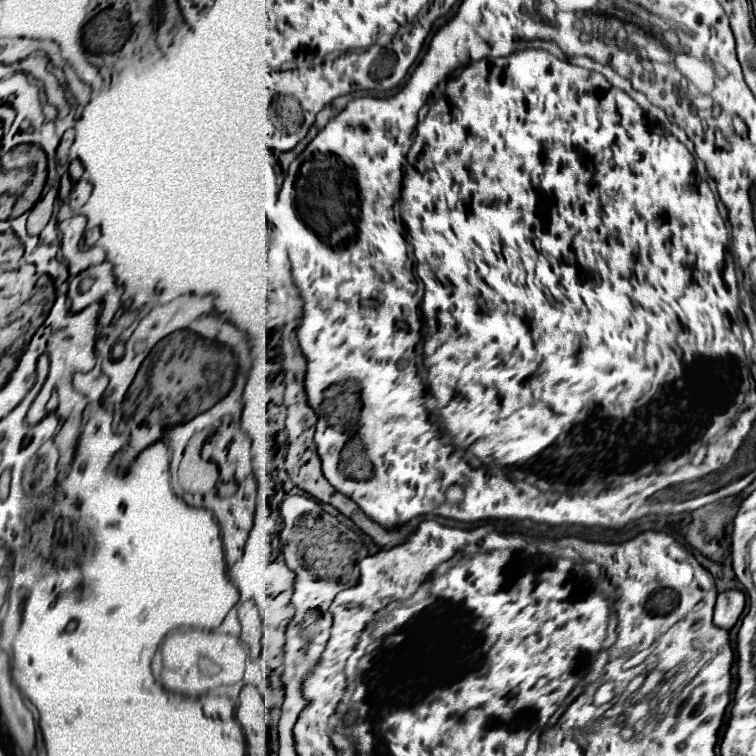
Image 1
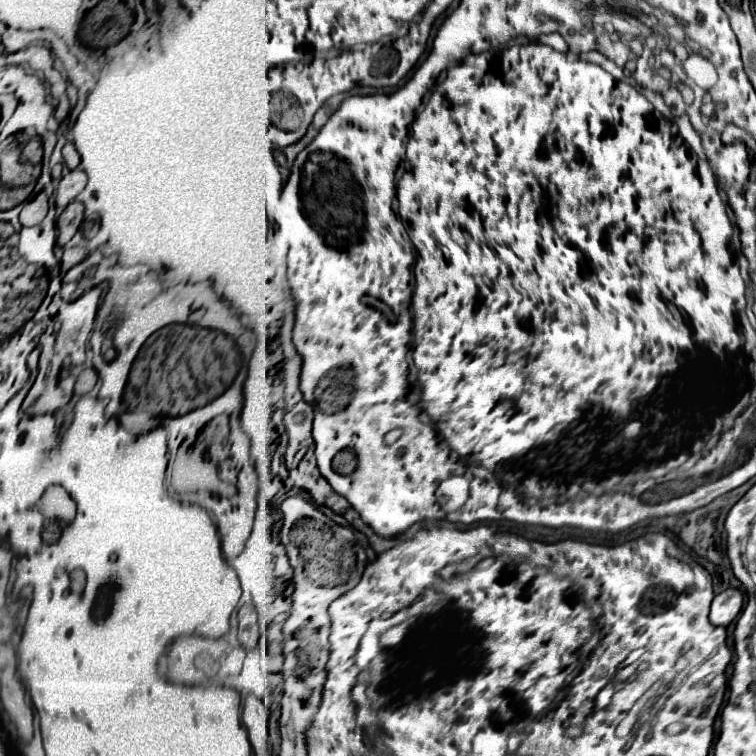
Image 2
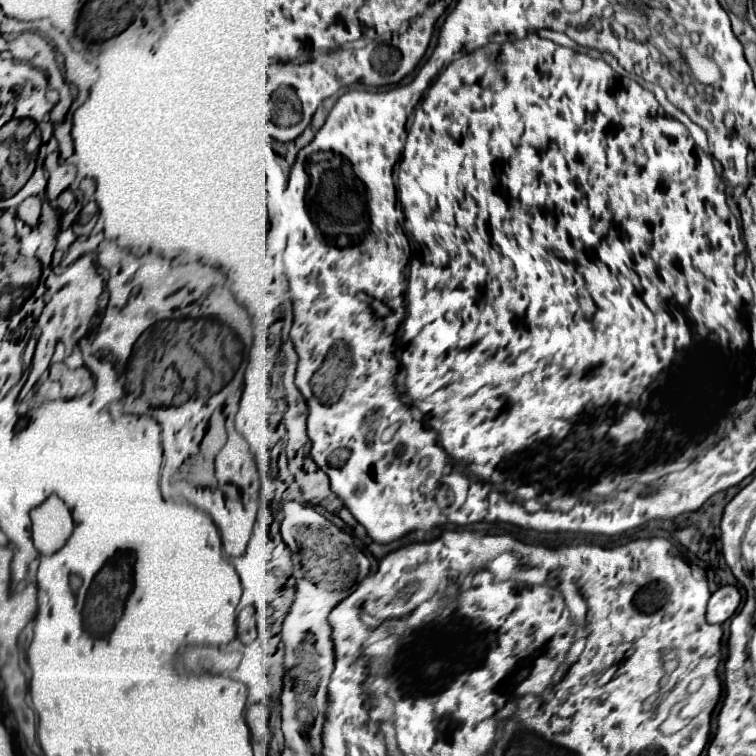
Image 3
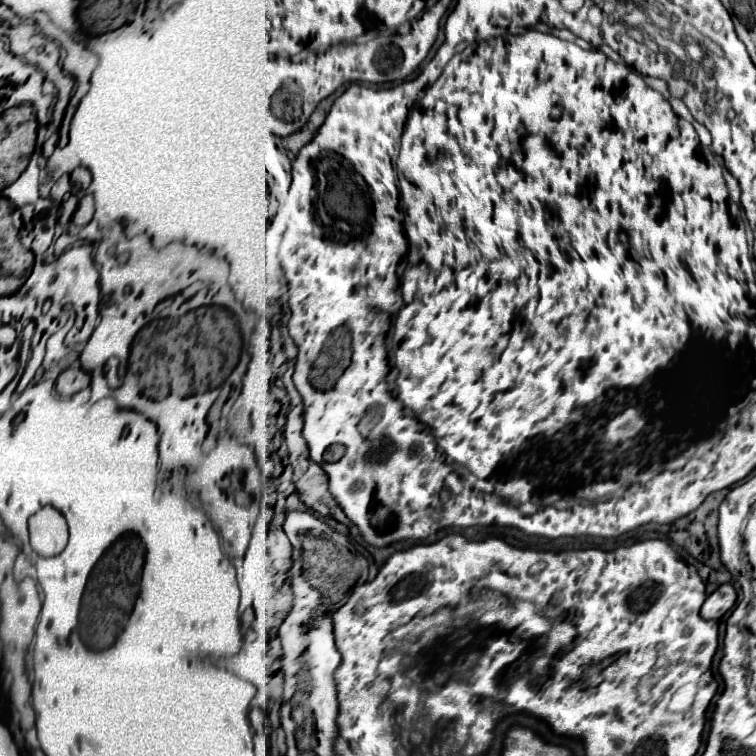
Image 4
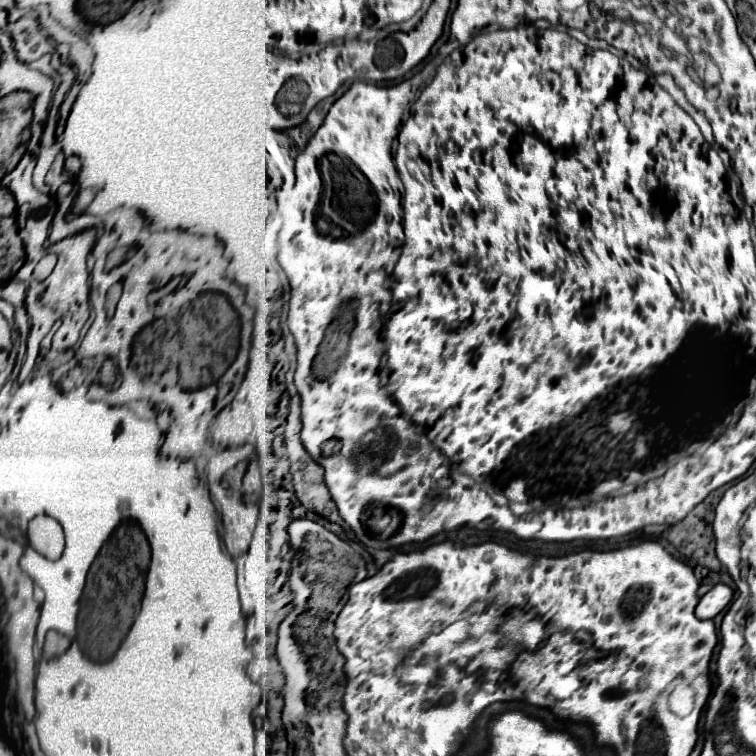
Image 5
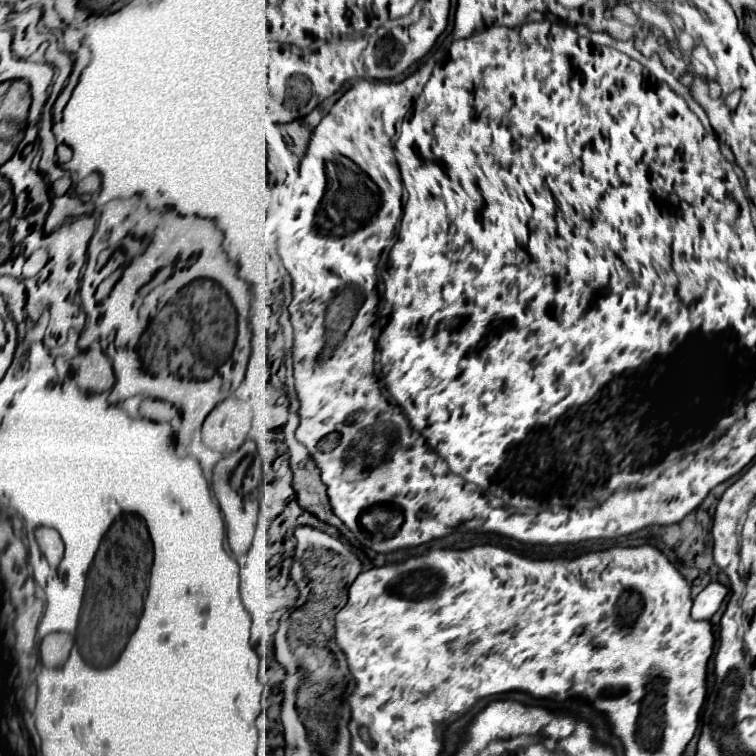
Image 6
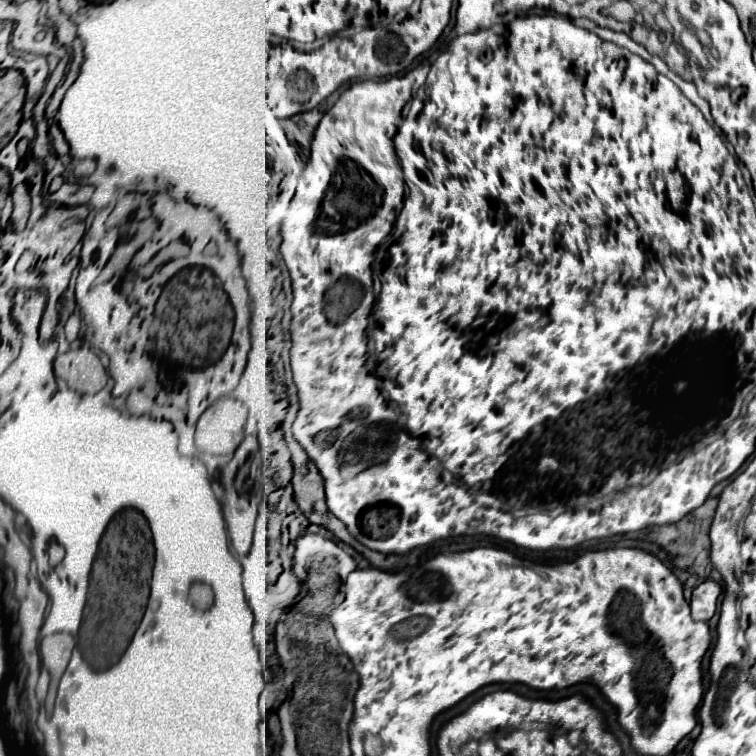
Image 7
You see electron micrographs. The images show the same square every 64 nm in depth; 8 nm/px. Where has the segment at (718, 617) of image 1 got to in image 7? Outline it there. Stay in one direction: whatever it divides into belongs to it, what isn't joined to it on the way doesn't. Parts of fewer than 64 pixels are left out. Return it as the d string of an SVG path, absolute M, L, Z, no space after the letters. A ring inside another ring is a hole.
M706 580L702 582L690 600L690 608L692 608L692 618L694 620L704 620L708 622L714 612L716 612L716 602L722 596L722 586L714 580Z

